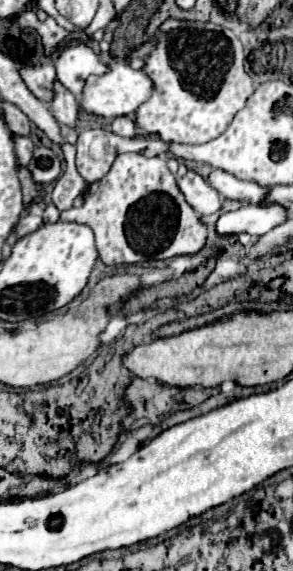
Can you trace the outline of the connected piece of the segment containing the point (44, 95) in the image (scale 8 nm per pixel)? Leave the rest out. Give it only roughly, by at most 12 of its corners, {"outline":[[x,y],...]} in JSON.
{"outline":[[22,67],[22,79],[42,101],[54,99],[54,67]]}

